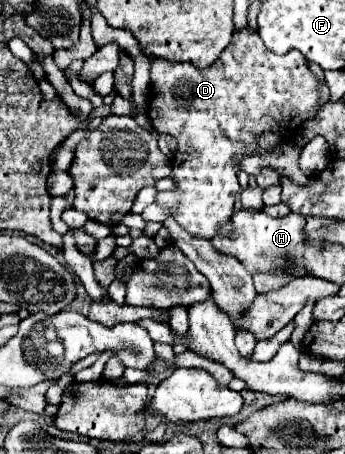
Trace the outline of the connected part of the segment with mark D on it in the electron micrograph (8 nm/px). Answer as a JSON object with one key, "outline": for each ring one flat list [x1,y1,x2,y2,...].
{"outline":[[246,26,246,28,242,28,242,30,234,30,232,42,224,48,224,52,218,56,218,60,216,60,212,66,208,66,208,70,202,70,202,68,198,68,198,66,194,66,194,64,188,64,188,62,176,62,176,64,174,64,174,62,164,60,164,58,154,58,154,60,150,60,150,88,152,88,154,98,152,98,152,104,148,104,148,118,150,118,150,122,152,122,152,126,154,126,156,132,170,134,170,136,174,136,174,138,178,140,178,156,182,158,182,160,172,160,172,178,174,178,174,182,176,182,176,188,174,188,172,192,158,192,156,202,158,202,160,206,178,206,178,212,174,214,174,220,176,220,186,232,190,232,192,236,208,238,208,240,210,240,212,236,216,236,216,232,220,230,220,226,226,224,226,222,230,220,232,212,234,212,234,202,236,202,236,196,238,196,238,192,240,192,240,184,238,184,238,178,236,178,238,158,244,156,244,154,248,154,248,150,246,150,242,144,254,144,256,138,258,138,260,134,264,134,264,132,280,132,284,138,294,138,294,136,288,136,288,134,292,132,292,126,294,126,294,132,298,132,298,130,300,130,300,124,302,124,306,118,312,118,312,116,314,116,316,104,324,104,324,100,328,100,328,88,326,88,326,86,320,88,316,76,314,76,314,74,310,72,310,68,308,68,308,62,304,60,304,56,300,56,298,50,290,50,290,52,286,52,286,54,282,54,282,56,280,56,280,54,274,54,272,50,268,50,268,48,264,46,264,42,260,40,260,36,258,36,250,26]]}

